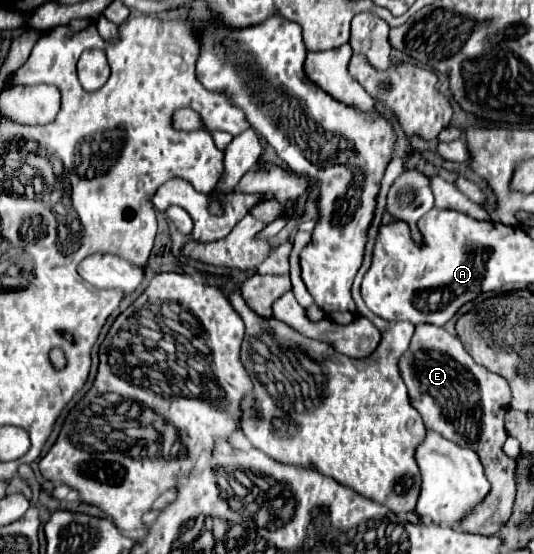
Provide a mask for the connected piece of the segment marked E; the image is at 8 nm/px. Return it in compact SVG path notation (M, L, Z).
M418 324L416 326L412 344L410 344L408 352L400 358L400 372L402 372L402 378L408 386L412 406L422 414L424 424L430 430L436 430L438 434L442 434L444 438L458 442L458 444L466 444L468 448L472 448L480 456L480 460L484 464L484 472L492 484L492 490L486 496L486 500L480 502L480 506L476 506L476 510L462 520L462 528L472 534L484 534L484 536L498 534L500 528L510 520L514 498L516 498L516 460L508 458L502 450L502 446L508 438L506 428L504 428L504 414L510 408L508 382L502 376L486 370L484 366L478 366L472 360L472 356L464 350L458 336L448 334L444 328L438 328L432 324Z

